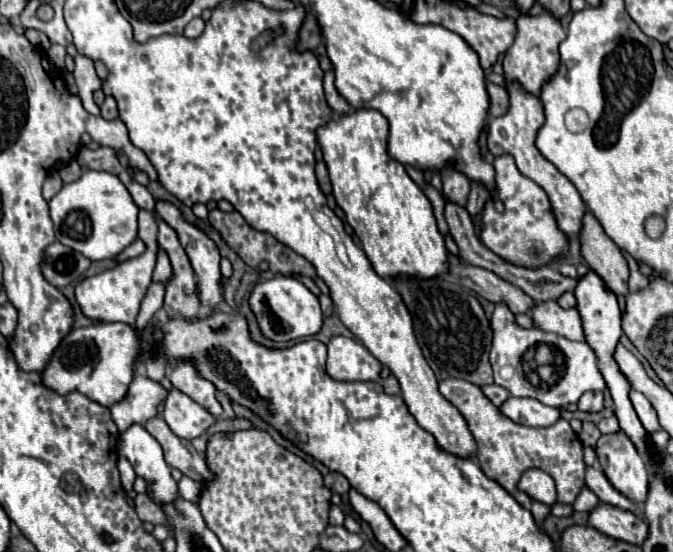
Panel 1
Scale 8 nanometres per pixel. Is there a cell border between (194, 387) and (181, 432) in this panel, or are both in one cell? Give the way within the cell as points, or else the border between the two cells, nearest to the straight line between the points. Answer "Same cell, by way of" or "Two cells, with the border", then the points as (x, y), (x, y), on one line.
Two cells, with the border (174, 387), (176, 390), (179, 390), (179, 393), (190, 397), (191, 401), (203, 406), (207, 413), (213, 414), (217, 419)

